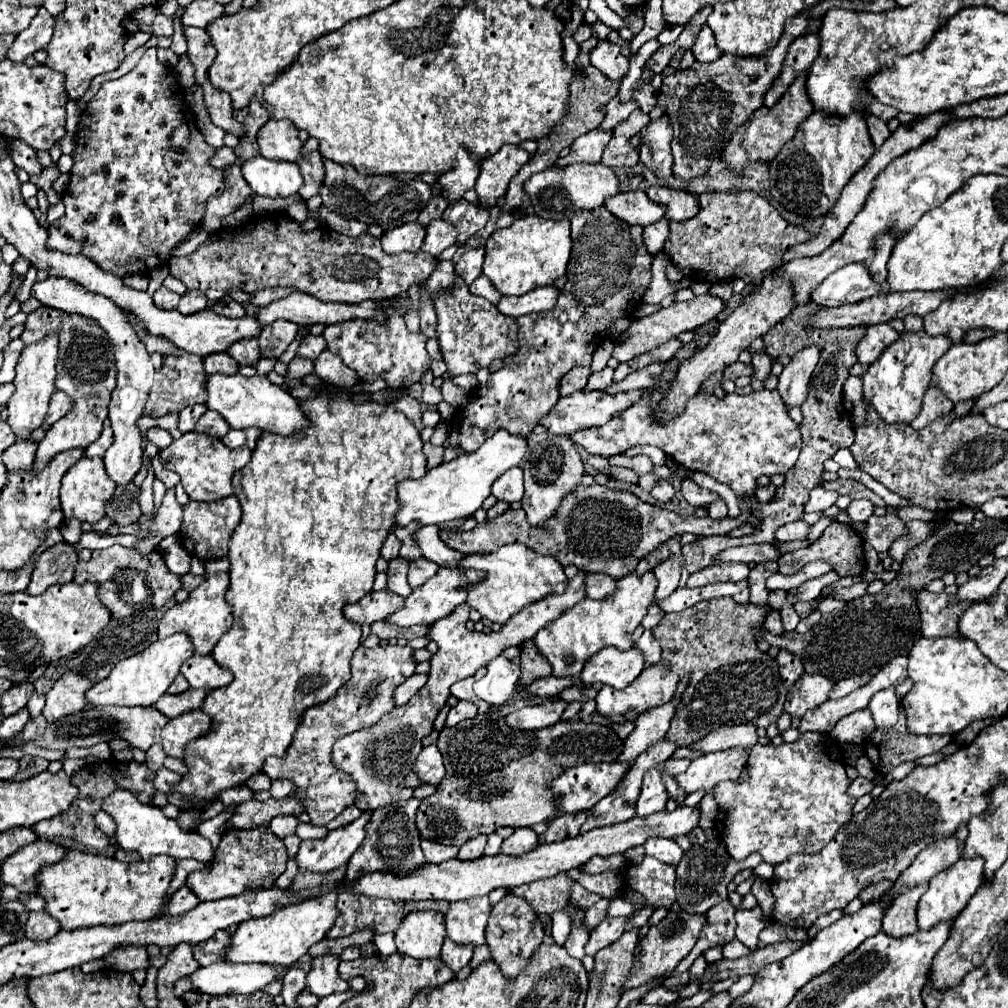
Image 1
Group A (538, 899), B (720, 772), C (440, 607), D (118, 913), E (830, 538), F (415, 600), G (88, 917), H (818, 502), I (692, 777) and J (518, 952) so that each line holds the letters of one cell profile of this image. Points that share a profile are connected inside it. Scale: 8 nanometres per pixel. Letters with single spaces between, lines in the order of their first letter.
A
B I
C F
D G
E
H
J

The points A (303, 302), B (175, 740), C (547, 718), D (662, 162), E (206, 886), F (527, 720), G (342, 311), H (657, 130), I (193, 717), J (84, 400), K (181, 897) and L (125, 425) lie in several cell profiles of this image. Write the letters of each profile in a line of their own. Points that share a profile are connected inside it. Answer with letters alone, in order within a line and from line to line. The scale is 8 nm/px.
A G
B I
C F
D H
E
J
K
L

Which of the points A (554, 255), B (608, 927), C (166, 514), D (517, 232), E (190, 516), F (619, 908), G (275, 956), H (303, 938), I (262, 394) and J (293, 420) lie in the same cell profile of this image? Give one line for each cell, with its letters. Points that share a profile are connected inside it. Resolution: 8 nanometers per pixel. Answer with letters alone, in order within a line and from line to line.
A D
B
C
E
F
G H
I J

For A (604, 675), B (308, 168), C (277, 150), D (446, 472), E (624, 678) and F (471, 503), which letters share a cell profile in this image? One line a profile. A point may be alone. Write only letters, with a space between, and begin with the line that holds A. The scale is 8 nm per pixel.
A E
B
C
D F

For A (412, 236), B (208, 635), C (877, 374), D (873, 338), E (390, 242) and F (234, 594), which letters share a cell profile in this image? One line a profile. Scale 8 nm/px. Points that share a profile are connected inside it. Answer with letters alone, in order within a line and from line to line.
A E
B
C
D
F

